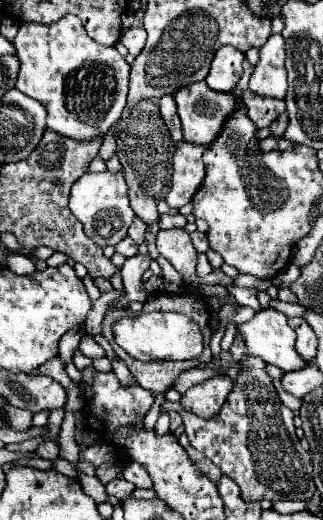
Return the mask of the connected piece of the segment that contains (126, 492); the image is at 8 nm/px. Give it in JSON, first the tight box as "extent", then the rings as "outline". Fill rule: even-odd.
{"extent":[105,479,135,499],"outline":[[[113,479],[113,481],[109,481],[105,485],[107,495],[111,495],[115,499],[127,499],[127,497],[131,497],[133,489],[135,489],[135,485],[129,483],[129,481],[125,481],[125,479]]]}

